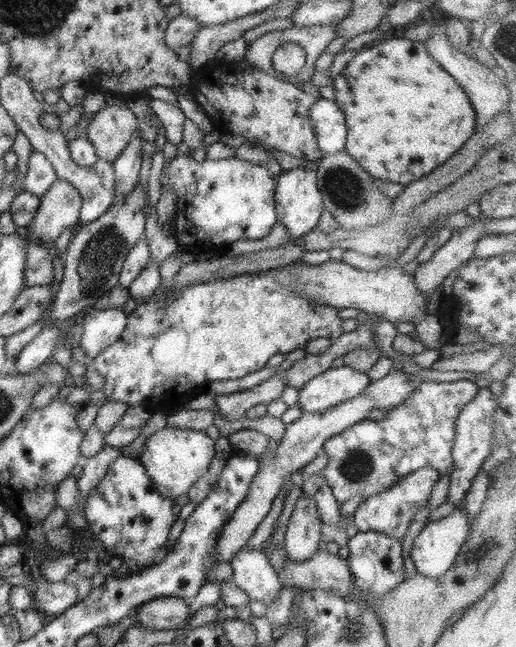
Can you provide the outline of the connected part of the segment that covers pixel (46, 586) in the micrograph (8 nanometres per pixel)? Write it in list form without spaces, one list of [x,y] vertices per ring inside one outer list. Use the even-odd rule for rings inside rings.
[[[38,567],[33,568],[29,573],[39,582],[37,590],[34,592],[32,610],[40,611],[50,618],[62,614],[79,602],[76,585],[64,581],[49,581],[42,575]]]

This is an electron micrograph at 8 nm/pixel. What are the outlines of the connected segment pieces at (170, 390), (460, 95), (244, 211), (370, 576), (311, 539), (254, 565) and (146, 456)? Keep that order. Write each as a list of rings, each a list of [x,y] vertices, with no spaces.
[[[261,272],[248,273],[232,278],[221,278],[220,280],[209,280],[208,282],[196,283],[192,286],[185,286],[173,296],[167,296],[167,281],[161,281],[161,286],[153,298],[147,303],[142,302],[127,316],[127,323],[121,332],[120,338],[104,351],[98,354],[98,357],[91,362],[90,367],[100,373],[105,379],[103,392],[106,394],[108,402],[124,402],[129,408],[140,406],[147,408],[151,412],[161,412],[170,406],[182,405],[184,401],[195,398],[205,391],[210,382],[218,380],[236,380],[243,378],[251,372],[256,372],[267,366],[267,361],[275,354],[288,354],[296,349],[305,349],[306,345],[313,338],[338,338],[342,331],[342,319],[338,316],[338,309],[333,306],[324,306],[318,304],[315,300],[309,300],[303,292],[294,292],[289,284],[281,284],[277,278]]]
[[[390,34],[377,45],[357,50],[356,55],[333,79],[333,101],[344,113],[347,126],[345,151],[376,179],[407,185],[430,174],[460,150],[475,134],[476,114],[466,91],[444,72],[426,50],[425,43]]]
[[[180,154],[162,171],[161,184],[162,188],[170,187],[177,196],[172,227],[182,251],[192,250],[192,246],[215,249],[226,248],[237,240],[258,240],[266,237],[278,221],[276,178],[268,173],[266,164],[254,164],[236,156],[198,163],[190,154]]]
[[[368,530],[359,532],[347,542],[349,555],[347,565],[353,576],[353,584],[358,588],[358,595],[384,596],[392,592],[401,582],[404,582],[404,558],[402,557],[402,542],[384,534]]]
[[[300,496],[294,506],[284,535],[285,550],[289,559],[305,561],[318,552],[323,522],[318,518],[317,504]]]
[[[256,549],[239,550],[230,560],[231,579],[252,600],[268,606],[282,588],[278,571],[272,566],[265,551]]]
[[[166,426],[147,437],[143,451],[137,461],[145,468],[152,485],[164,499],[174,499],[187,495],[198,478],[208,472],[215,455],[215,441],[202,431],[176,429]]]

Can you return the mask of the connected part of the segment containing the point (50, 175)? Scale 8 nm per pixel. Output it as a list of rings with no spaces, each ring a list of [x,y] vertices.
[[[34,150],[28,158],[28,170],[22,180],[23,191],[41,197],[58,179],[52,163],[44,154]]]

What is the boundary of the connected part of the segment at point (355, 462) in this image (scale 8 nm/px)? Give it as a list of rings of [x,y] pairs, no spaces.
[[[468,380],[457,382],[419,382],[414,392],[400,404],[391,408],[388,415],[376,422],[364,420],[354,424],[342,433],[332,436],[324,443],[323,450],[329,456],[328,464],[320,470],[328,486],[332,488],[338,505],[360,496],[364,503],[369,497],[392,488],[401,478],[421,468],[433,468],[440,476],[450,475],[454,470],[452,447],[456,437],[456,419],[480,390],[478,383]]]

